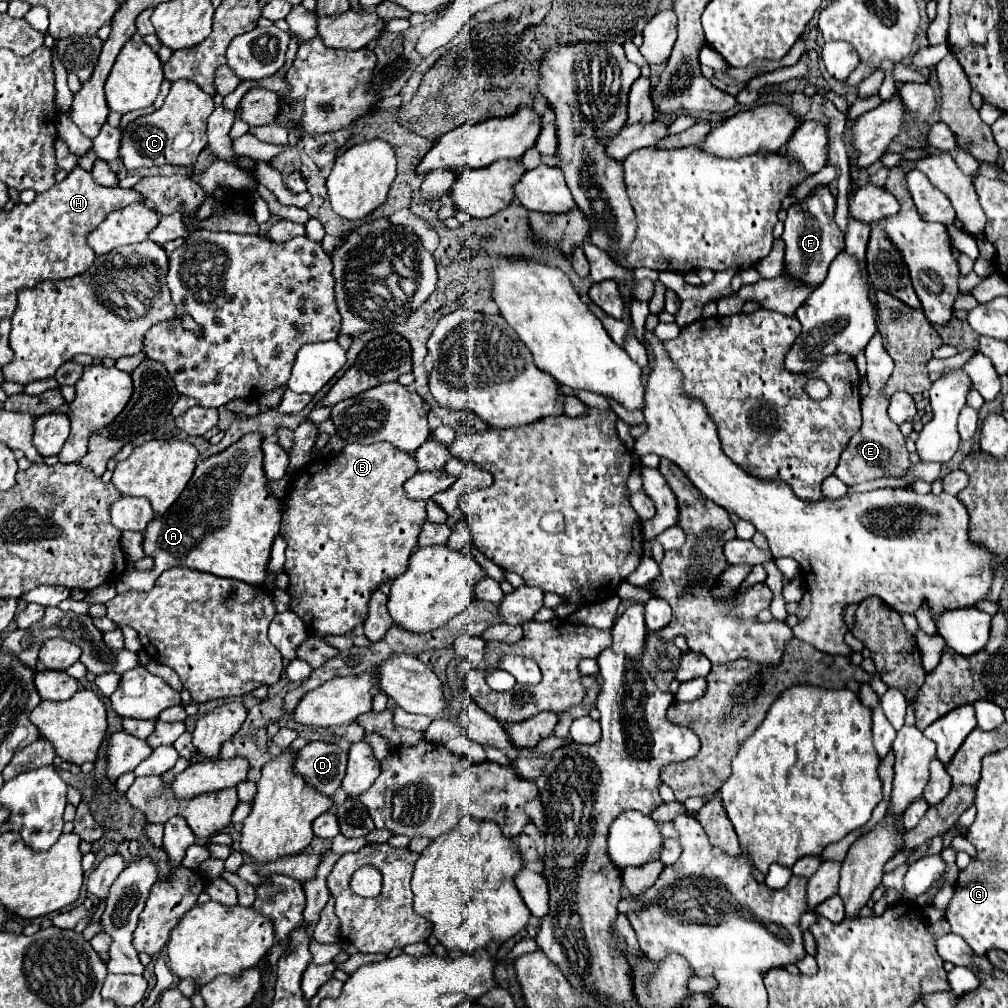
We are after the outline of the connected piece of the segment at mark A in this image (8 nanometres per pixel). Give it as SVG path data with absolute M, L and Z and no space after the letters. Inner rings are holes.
M245 435L229 449L213 455L197 465L191 481L187 483L181 497L173 503L173 507L165 513L155 517L145 533L143 533L143 551L147 557L153 559L153 569L147 571L125 571L117 579L117 593L125 591L149 591L155 579L171 569L171 567L189 567L195 571L211 573L217 577L239 579L249 585L263 585L265 567L269 561L273 539L279 535L279 521L281 521L281 505L279 499L267 493L267 479L263 475L263 453L261 453L261 437L259 435Z

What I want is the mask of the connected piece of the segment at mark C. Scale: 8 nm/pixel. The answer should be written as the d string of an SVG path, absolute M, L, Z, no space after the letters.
M175 81L161 109L151 115L137 117L121 131L119 159L127 171L139 167L161 167L161 165L185 165L193 167L199 153L207 145L207 117L213 111L213 97L191 81Z

